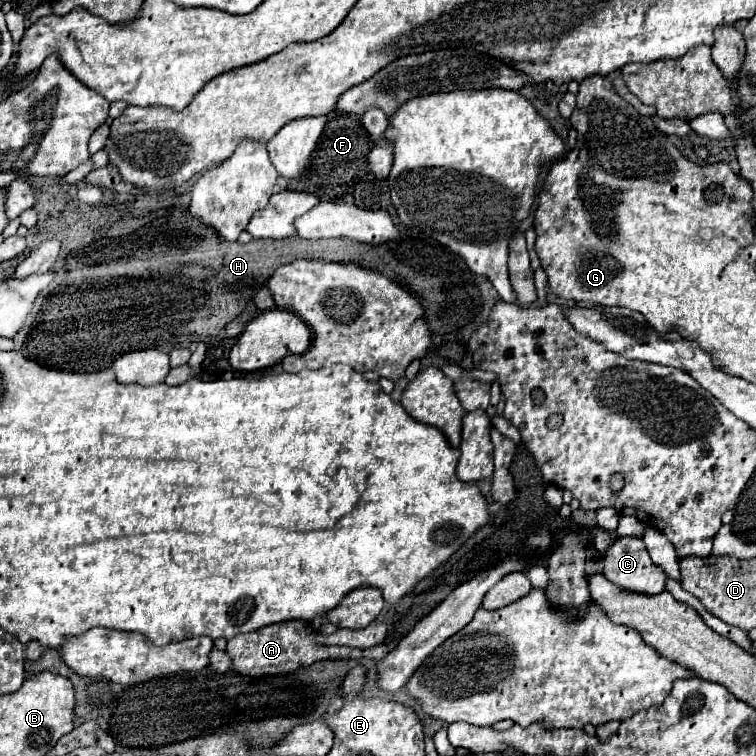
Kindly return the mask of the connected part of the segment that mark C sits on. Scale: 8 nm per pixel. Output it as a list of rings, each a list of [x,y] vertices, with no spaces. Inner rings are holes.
[[[619,537],[603,561],[603,575],[613,585],[641,595],[659,595],[665,589],[665,573],[651,561],[641,539]]]

